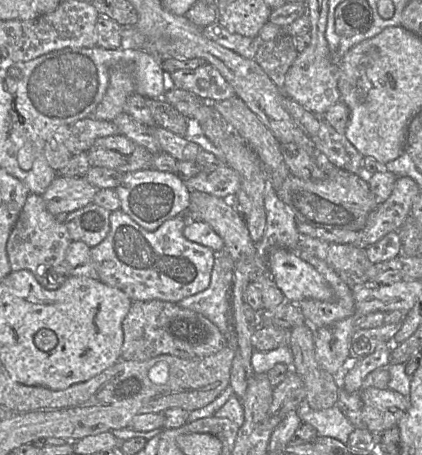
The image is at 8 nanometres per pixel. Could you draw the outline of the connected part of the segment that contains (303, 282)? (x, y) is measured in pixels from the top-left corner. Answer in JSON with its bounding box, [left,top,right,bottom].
[268,248,333,304]

